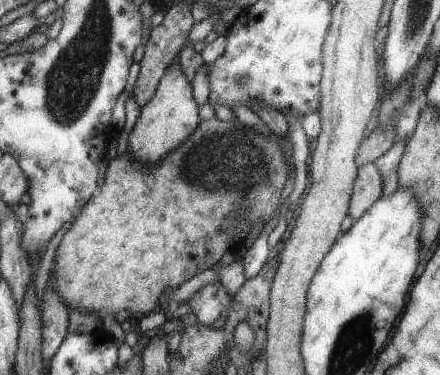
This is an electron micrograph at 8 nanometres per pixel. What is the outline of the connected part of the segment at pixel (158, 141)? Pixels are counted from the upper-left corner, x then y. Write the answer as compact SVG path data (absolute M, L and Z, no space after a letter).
M180 63L170 65L160 79L156 94L141 108L141 113L129 133L127 151L140 166L158 164L166 154L172 154L172 150L183 146L191 134L195 133L200 124L200 116L192 92L192 82L182 72Z

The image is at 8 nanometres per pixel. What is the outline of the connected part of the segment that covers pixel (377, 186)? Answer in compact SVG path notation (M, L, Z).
M375 162L364 167L358 167L358 176L355 180L354 193L348 215L353 222L360 220L363 214L372 208L384 190L383 174Z

